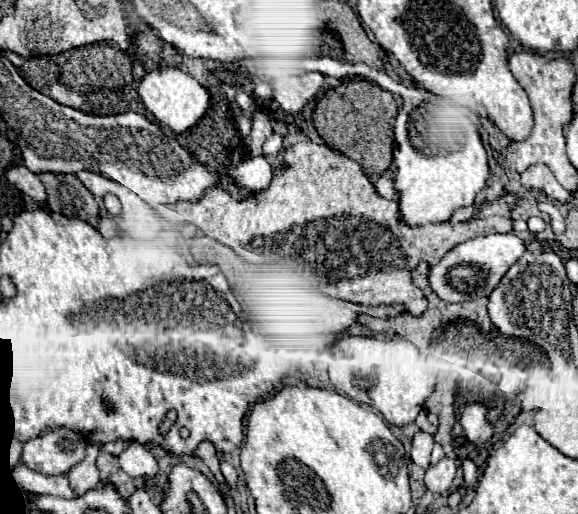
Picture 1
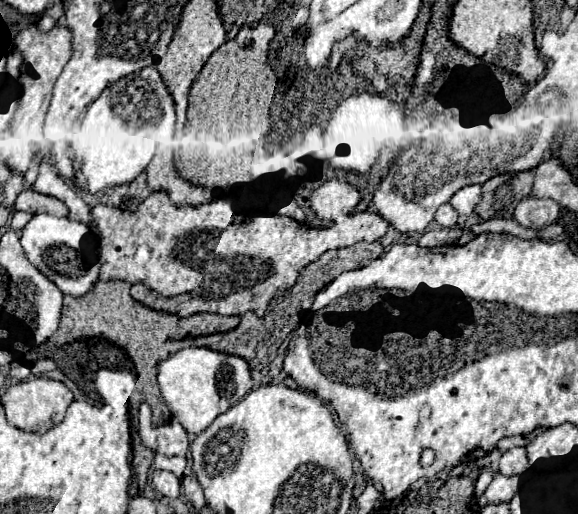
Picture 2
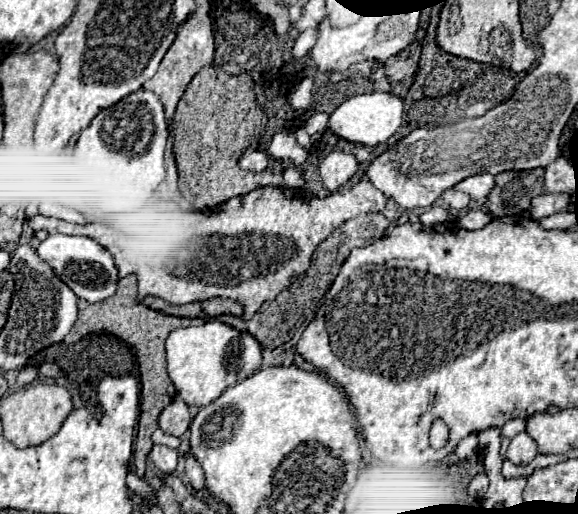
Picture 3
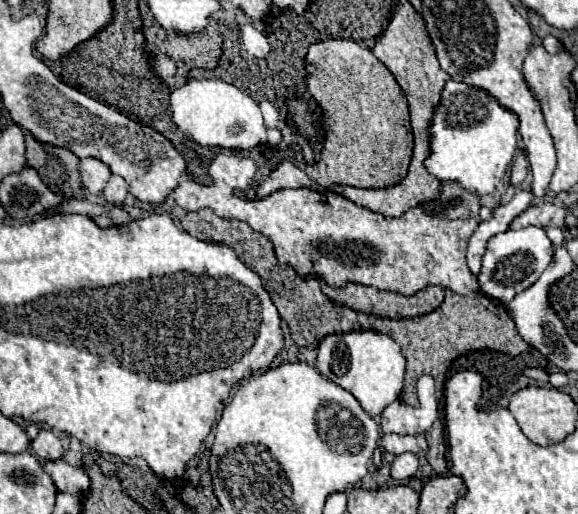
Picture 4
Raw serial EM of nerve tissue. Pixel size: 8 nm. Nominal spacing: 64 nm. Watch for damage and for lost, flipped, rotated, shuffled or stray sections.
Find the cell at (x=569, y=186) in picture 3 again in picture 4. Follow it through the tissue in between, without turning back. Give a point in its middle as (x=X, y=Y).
(x=7, y=153)

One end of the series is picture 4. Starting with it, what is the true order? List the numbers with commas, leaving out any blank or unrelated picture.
4, 2, 3, 1

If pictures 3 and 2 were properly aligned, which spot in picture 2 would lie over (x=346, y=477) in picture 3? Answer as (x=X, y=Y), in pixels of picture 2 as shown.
(x=339, y=498)

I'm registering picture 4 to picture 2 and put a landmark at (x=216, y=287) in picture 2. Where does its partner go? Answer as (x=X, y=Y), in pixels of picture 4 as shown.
(x=349, y=263)

